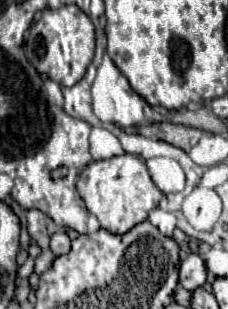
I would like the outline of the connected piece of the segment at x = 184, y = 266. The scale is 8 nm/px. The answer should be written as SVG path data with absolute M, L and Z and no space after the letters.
M189 254L179 264L179 284L185 290L195 290L195 286L203 286L207 278L205 262L199 254Z

